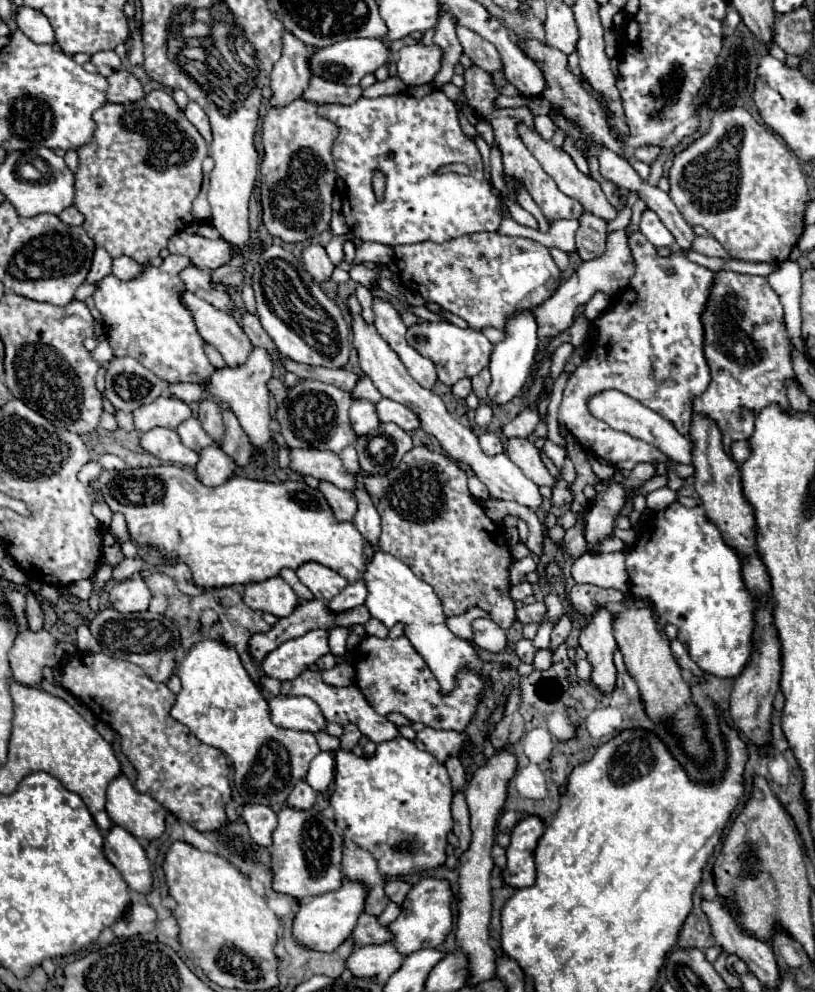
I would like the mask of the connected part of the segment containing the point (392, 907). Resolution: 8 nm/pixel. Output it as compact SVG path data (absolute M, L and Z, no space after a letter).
M390 902L390 904L388 904L388 908L384 910L384 914L380 914L378 918L380 918L380 922L390 924L390 922L394 922L394 920L400 916L400 912L402 912L402 906L400 906L400 904L396 904L396 902Z

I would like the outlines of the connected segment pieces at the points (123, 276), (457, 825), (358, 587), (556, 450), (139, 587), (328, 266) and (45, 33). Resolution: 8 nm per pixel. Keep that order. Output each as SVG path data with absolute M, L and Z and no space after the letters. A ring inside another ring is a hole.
M114 258L114 276L118 276L120 280L128 280L134 278L136 274L140 274L140 264L132 262L132 258Z
M462 792L454 794L452 800L452 816L454 816L454 834L460 840L460 852L466 852L470 846L470 814L468 814L468 806L466 800L462 796Z
M356 580L354 584L348 584L336 598L332 598L328 602L328 608L332 612L340 612L340 610L352 610L356 606L362 606L366 600L366 580Z
M546 440L544 446L542 446L542 452L552 460L552 464L554 464L558 470L562 470L562 466L564 466L564 456L566 456L566 450L564 450L564 448L560 448L560 446L556 446L554 442Z
M128 578L110 590L110 602L122 614L148 610L152 594L142 578Z
M310 244L302 250L302 262L308 270L308 274L316 280L316 282L324 282L330 280L330 274L334 270L334 264L330 262L324 246L320 244Z
M20 6L16 12L16 26L28 34L28 38L32 38L32 42L54 42L54 30L48 22L48 18L44 18L44 14L40 14L38 10L32 10L28 6Z

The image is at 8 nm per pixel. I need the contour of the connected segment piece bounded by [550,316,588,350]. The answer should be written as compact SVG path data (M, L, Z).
M580 316L578 320L576 320L576 324L570 328L570 330L566 330L566 332L562 332L560 336L556 336L556 338L552 338L552 344L550 344L550 350L554 350L556 346L560 346L562 342L572 342L574 346L580 346L582 342L584 342L584 336L586 336L586 330L588 330L588 322L584 320L584 316Z

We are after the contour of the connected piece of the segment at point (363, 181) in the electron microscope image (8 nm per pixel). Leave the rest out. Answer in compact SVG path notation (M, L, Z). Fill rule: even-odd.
M432 90L422 98L392 94L374 100L358 98L350 106L322 104L318 114L340 128L332 156L338 176L346 182L342 214L356 238L394 248L426 240L440 244L464 234L500 228L502 206L484 178L482 156L474 140L462 132L456 104L442 90ZM388 152L394 152L392 160L386 158ZM450 164L468 166L468 174L440 172ZM376 170L386 176L382 202L372 190Z

